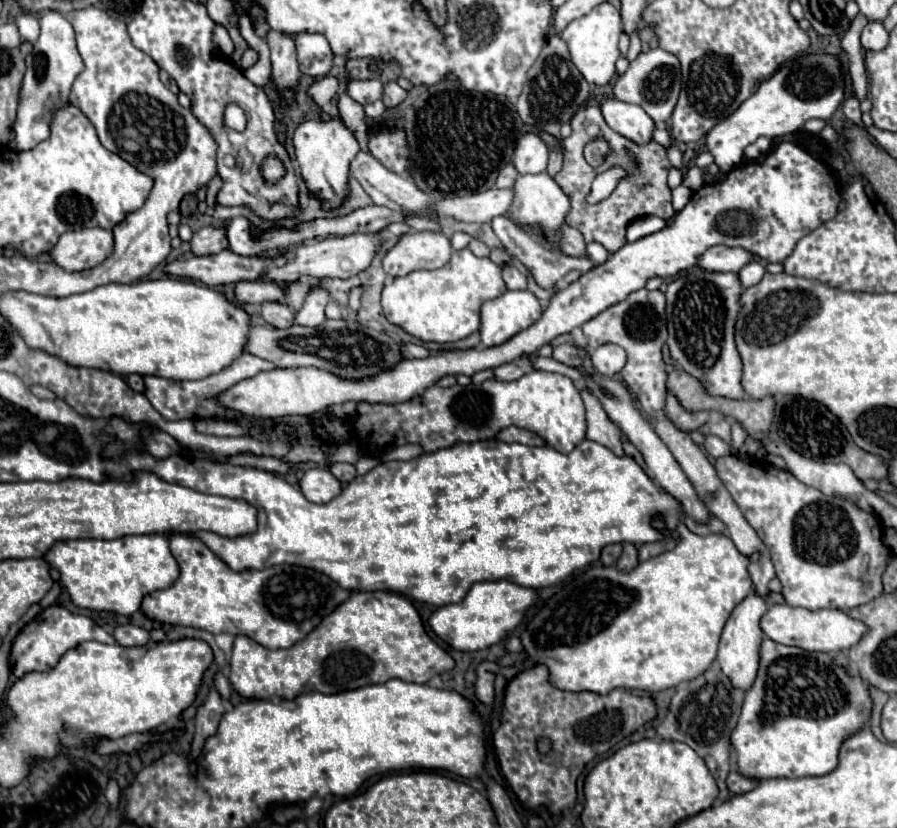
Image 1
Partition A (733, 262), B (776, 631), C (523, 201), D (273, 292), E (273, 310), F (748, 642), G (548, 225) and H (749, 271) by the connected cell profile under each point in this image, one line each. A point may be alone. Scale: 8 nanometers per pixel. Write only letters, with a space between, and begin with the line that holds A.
A
B
C G
D
E
F
H

